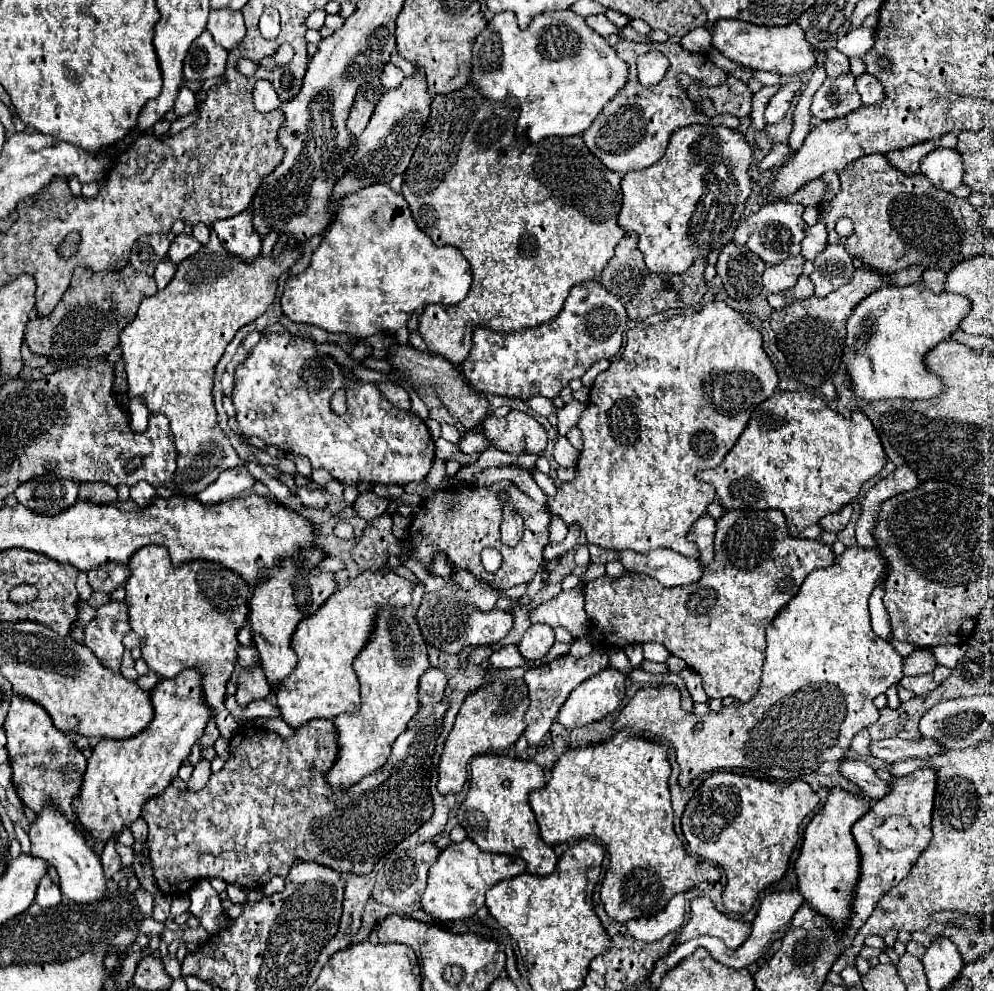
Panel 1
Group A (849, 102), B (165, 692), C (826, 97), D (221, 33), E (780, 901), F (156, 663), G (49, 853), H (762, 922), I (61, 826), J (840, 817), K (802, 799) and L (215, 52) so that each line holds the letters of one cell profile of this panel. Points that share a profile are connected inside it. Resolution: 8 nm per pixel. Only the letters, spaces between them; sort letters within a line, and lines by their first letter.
A C
B
D
E H
F
G I
J
K
L

